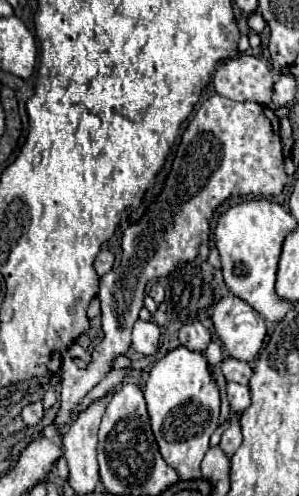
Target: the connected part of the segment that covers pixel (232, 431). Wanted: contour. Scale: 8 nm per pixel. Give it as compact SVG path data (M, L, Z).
M230 417L228 425L226 425L226 431L220 439L220 447L224 449L224 453L228 457L234 455L234 451L240 447L242 443L242 433L240 433L240 419L238 417Z

